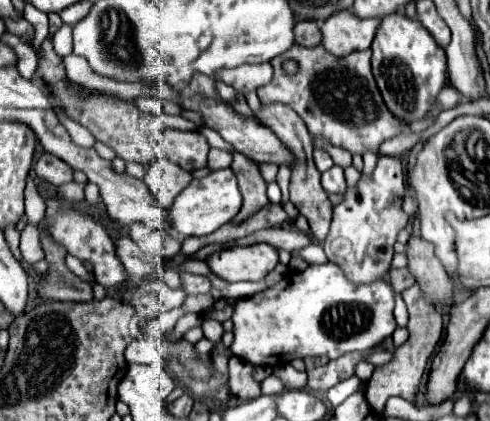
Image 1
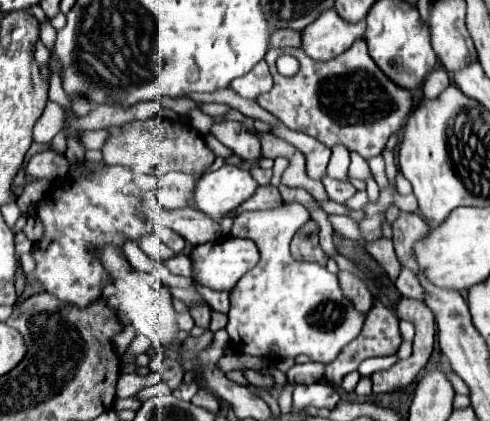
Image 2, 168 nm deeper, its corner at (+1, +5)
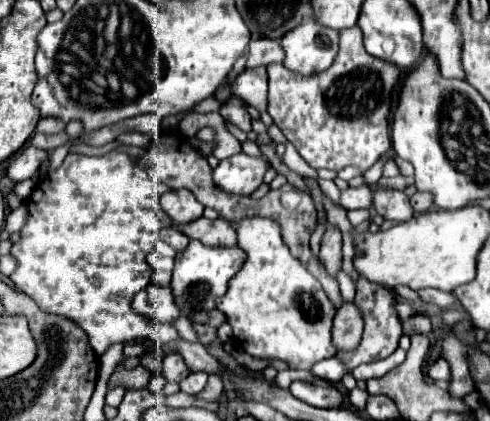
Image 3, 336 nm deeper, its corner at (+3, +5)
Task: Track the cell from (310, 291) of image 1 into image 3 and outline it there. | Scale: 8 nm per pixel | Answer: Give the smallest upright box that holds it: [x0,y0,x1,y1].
[218,218,336,370]

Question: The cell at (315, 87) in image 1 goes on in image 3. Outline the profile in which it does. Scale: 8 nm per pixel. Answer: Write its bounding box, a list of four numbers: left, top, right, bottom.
[268,26,400,172]

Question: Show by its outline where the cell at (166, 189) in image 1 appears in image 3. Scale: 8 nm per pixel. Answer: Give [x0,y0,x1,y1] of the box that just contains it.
[160,190,204,224]

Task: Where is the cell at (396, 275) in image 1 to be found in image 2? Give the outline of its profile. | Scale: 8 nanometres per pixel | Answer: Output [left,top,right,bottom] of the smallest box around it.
[396,268,424,302]

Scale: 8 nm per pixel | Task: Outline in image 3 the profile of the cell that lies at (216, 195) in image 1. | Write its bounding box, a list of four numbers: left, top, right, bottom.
[214,152,268,196]

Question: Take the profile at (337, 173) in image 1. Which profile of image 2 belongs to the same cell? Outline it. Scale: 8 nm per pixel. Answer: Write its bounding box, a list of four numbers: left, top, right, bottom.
[322,176,356,204]

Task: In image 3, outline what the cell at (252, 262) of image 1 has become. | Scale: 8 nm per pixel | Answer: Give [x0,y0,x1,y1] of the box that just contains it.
[172,240,246,312]

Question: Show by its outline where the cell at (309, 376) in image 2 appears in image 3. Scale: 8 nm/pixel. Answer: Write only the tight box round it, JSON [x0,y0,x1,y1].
[310,358,344,382]

